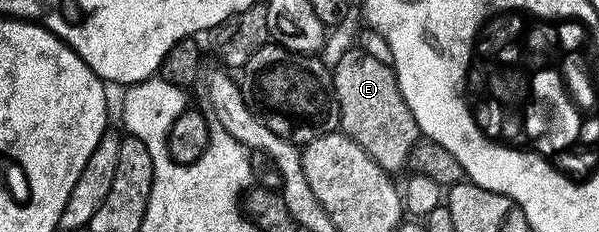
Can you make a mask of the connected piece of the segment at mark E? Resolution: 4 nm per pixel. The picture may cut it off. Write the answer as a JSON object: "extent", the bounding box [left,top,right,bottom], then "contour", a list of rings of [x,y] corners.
{"extent":[332,49,420,175],"contour":[[[350,49],[339,55],[338,62],[333,62],[332,72],[340,103],[341,132],[351,137],[387,173],[394,175],[397,169],[405,170],[420,134],[408,103],[404,103],[393,68],[362,49]]]}

